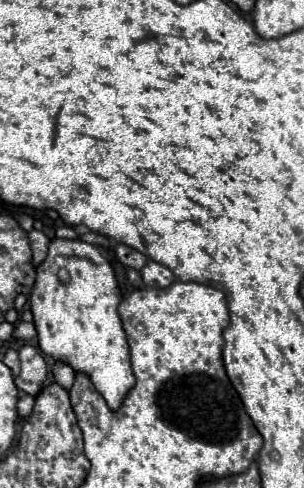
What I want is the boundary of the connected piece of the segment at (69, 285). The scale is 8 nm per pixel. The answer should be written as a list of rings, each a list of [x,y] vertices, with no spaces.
[[[54,239],[50,243],[46,259],[38,265],[36,283],[30,293],[38,345],[54,361],[64,361],[76,373],[86,373],[112,411],[122,405],[126,393],[136,383],[126,333],[118,315],[120,301],[122,293],[114,269],[98,247],[80,239]]]

